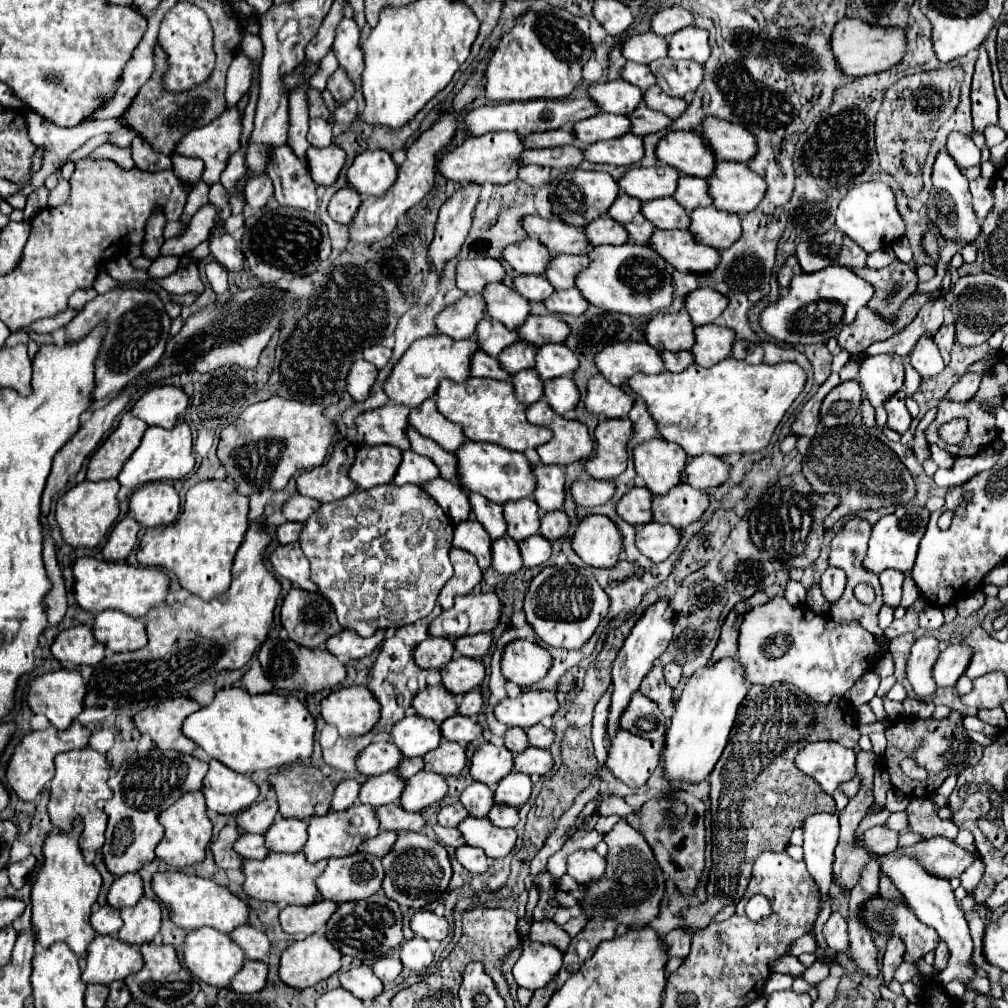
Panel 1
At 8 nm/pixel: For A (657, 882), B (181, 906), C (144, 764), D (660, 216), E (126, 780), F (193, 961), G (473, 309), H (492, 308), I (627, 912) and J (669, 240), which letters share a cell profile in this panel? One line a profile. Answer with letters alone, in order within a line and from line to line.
A I
B
C E
D
F
G
H
J

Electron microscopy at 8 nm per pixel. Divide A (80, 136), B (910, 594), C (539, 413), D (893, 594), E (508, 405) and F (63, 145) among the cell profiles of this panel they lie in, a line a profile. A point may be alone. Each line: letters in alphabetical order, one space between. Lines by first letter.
A F
B
C
D
E

